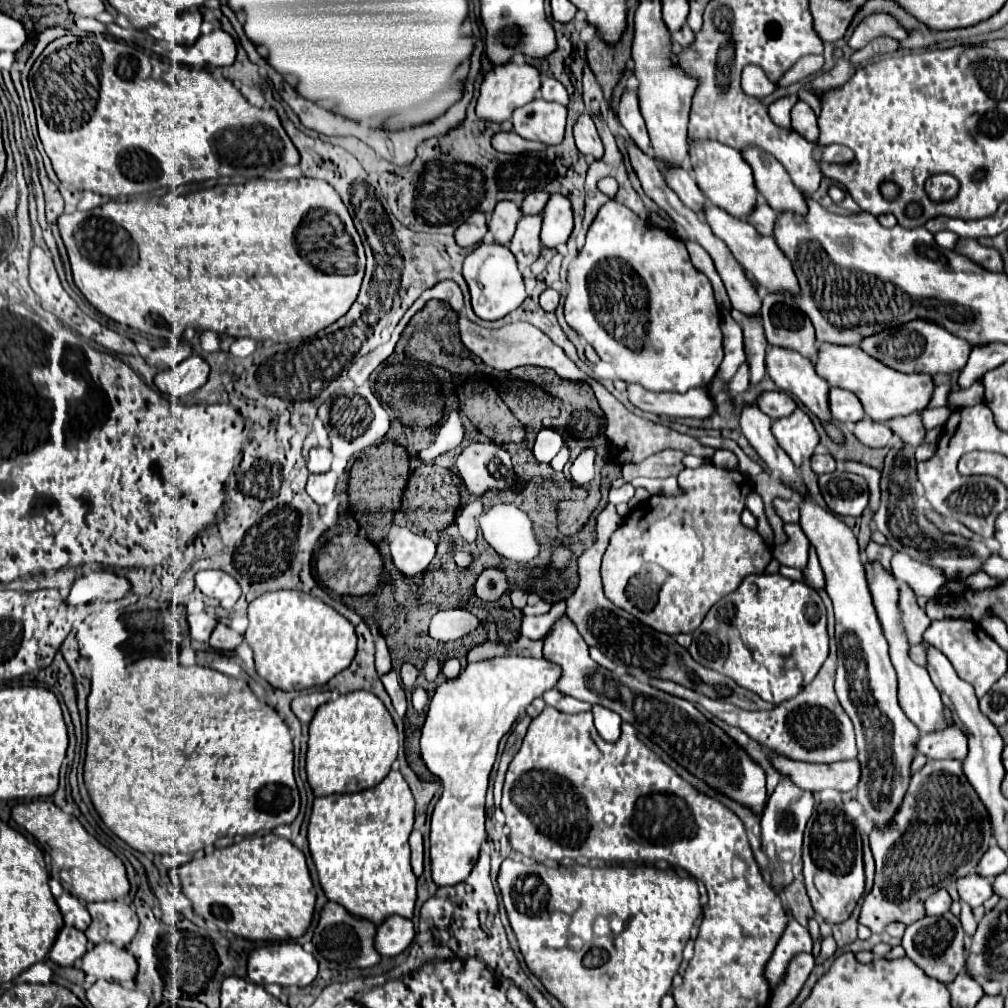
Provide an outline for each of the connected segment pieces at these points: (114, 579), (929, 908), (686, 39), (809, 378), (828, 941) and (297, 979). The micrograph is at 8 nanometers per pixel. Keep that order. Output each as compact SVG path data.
M92 571L78 577L64 599L66 605L84 605L96 601L114 601L130 591L130 583L110 571Z
M940 889L938 893L932 893L932 895L924 901L926 915L942 915L942 913L946 913L946 911L950 909L950 903L952 903L950 895L948 895L944 889Z
M684 25L682 29L678 29L678 31L672 33L672 39L680 43L680 45L684 45L684 47L692 43L692 37L694 37L694 33L692 33L692 29L688 25Z
M772 347L772 349L768 351L768 355L766 355L766 369L768 369L770 379L772 379L782 391L794 395L798 401L802 401L802 403L822 421L822 427L826 429L828 437L830 437L834 443L842 445L842 443L846 441L844 433L832 423L832 417L830 417L830 405L828 405L828 391L830 391L830 387L826 385L826 381L824 381L822 377L818 377L818 373L816 373L816 369L814 369L814 365L812 365L810 359L798 355L798 353L794 353L794 351L790 351L790 349Z
M832 935L824 937L824 941L822 941L822 951L820 951L820 957L816 959L816 963L822 963L822 961L824 961L826 957L830 957L834 951L836 951L836 941L834 941L834 937L832 937Z
M282 941L282 943L272 943L258 947L250 953L248 959L248 979L258 983L258 985L270 985L276 983L280 987L296 985L296 987L306 987L310 985L318 975L318 961L312 953L306 953L302 945L294 941Z

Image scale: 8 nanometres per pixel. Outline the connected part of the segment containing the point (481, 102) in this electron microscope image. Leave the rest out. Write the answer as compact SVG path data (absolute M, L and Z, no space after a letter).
M506 63L506 65L496 65L490 73L484 75L482 87L480 87L480 97L476 105L476 115L488 121L506 121L512 117L512 111L530 103L540 89L540 71L534 65L528 63Z

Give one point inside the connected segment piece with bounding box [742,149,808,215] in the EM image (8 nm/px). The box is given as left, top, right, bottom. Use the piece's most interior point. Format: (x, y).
(772, 181)

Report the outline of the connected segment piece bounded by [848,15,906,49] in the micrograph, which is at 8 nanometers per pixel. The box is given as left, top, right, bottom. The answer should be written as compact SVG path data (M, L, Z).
M872 15L856 27L848 45L852 49L862 49L866 43L870 43L878 35L890 35L894 39L904 39L906 37L904 29L894 19L890 19L888 15Z

